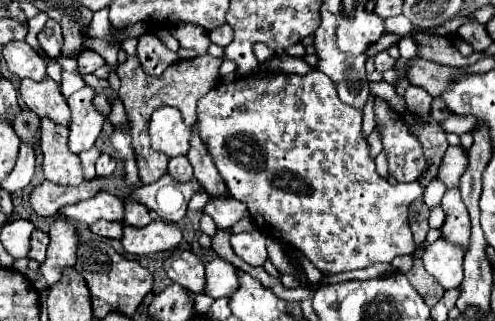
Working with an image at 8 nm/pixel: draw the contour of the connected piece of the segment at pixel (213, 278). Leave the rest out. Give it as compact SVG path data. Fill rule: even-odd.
M214 258L206 264L206 292L212 298L230 296L238 288L238 276L234 264Z

